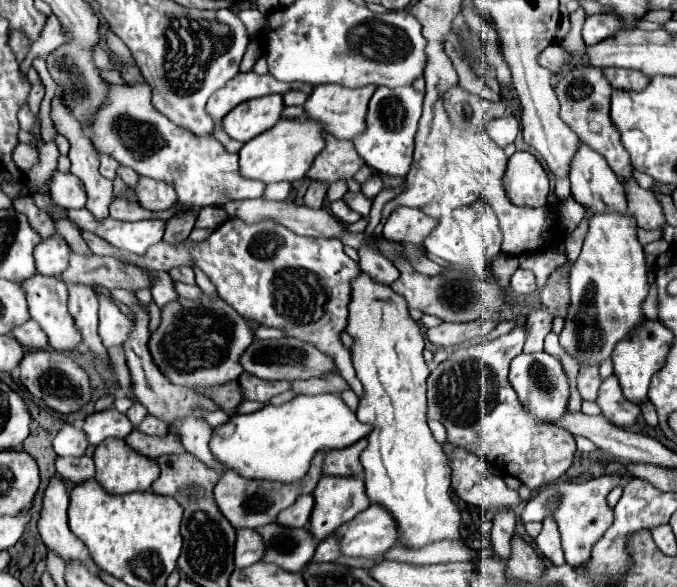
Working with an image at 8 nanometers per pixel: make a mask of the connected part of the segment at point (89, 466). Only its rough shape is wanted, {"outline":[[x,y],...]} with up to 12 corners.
{"outline":[[56,458],[56,472],[72,484],[94,478],[94,460]]}

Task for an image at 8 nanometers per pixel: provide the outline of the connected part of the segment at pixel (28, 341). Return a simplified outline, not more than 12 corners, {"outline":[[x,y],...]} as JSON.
{"outline":[[34,320],[12,336],[30,350],[44,350],[48,336]]}

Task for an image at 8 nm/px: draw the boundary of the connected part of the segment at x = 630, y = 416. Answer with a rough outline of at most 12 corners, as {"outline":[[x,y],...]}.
{"outline":[[614,374],[602,380],[596,402],[612,424],[636,424],[640,406],[624,398]]}

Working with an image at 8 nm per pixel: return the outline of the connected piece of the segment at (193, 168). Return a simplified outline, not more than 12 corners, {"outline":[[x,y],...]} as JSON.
{"outline":[[112,86],[94,144],[180,204],[260,198],[238,154]]}

